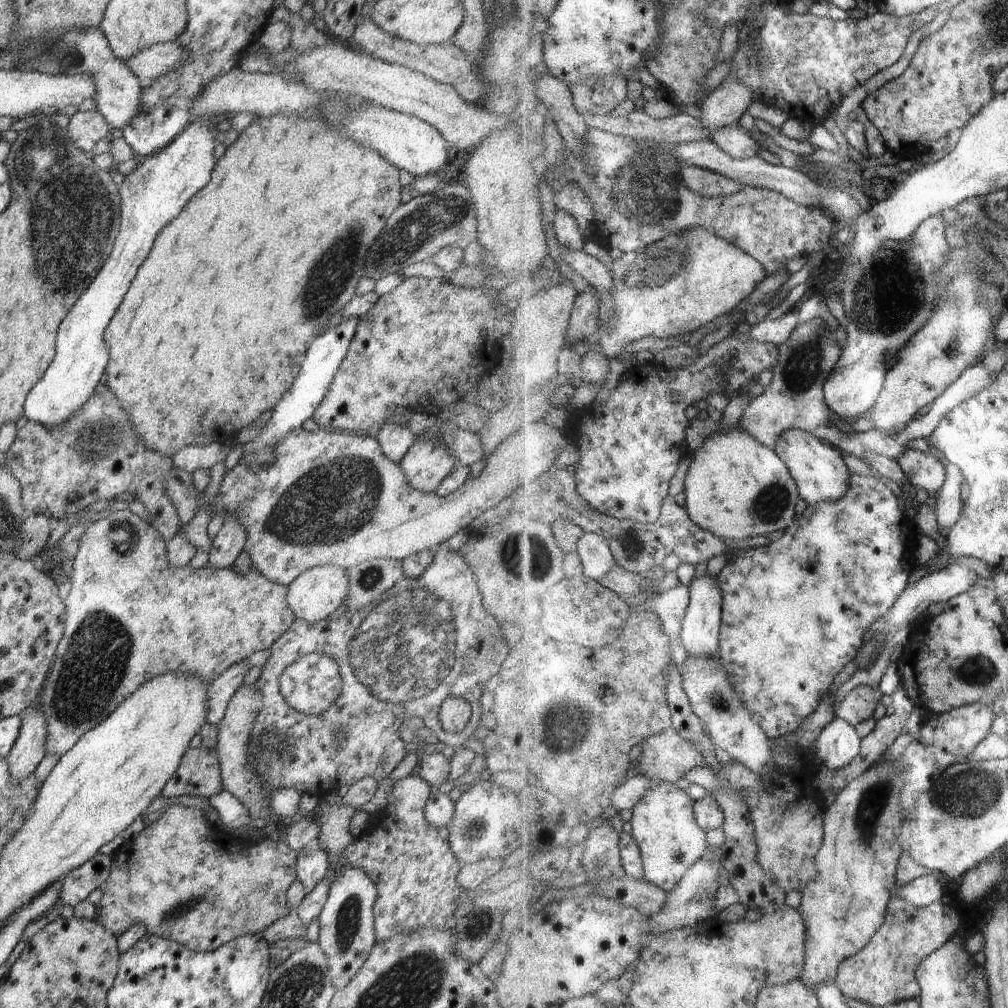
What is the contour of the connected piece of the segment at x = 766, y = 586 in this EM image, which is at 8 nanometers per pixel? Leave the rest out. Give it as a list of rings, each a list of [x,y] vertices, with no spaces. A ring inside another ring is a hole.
[[[876,474],[870,478],[854,475],[848,495],[844,498],[826,500],[826,502],[820,502],[818,506],[809,506],[802,517],[798,516],[794,528],[790,528],[790,532],[786,532],[784,538],[776,540],[768,548],[746,550],[740,558],[730,561],[723,568],[718,575],[718,582],[720,582],[722,594],[724,594],[720,660],[730,672],[730,680],[732,680],[736,694],[744,700],[744,706],[748,708],[748,712],[768,732],[771,740],[783,739],[804,726],[804,722],[820,708],[822,698],[826,694],[830,694],[830,690],[835,687],[836,676],[842,674],[842,670],[860,654],[865,643],[866,632],[872,629],[874,622],[885,618],[896,606],[902,593],[908,590],[908,582],[912,576],[910,572],[915,569],[914,564],[910,562],[914,558],[910,552],[916,552],[916,544],[912,544],[912,542],[918,542],[919,533],[920,528],[915,519],[907,515],[904,498],[898,498],[892,488],[880,480],[879,475]]]

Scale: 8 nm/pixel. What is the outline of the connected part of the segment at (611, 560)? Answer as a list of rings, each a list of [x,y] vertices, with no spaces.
[[[585,533],[578,550],[583,560],[583,574],[601,582],[617,565],[616,556],[604,534]]]

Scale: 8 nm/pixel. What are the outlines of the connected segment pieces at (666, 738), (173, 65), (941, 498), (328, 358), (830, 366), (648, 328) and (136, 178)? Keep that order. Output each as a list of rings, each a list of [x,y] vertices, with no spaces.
[[[673,729],[646,740],[637,761],[640,775],[670,783],[680,782],[694,768],[704,767],[704,764],[706,756],[702,750]]]
[[[166,42],[136,52],[130,60],[126,60],[126,66],[145,84],[152,78],[160,78],[176,70],[186,58],[188,54],[182,46],[176,42]]]
[[[947,462],[947,468],[949,480],[935,498],[939,522],[946,533],[952,530],[962,518],[965,507],[964,498],[962,498],[962,484],[967,482],[964,472],[958,466]]]
[[[356,317],[347,318],[345,320],[339,319],[331,328],[322,334],[322,336],[316,337],[308,347],[306,351],[306,360],[302,363],[300,374],[296,376],[296,380],[292,383],[290,390],[280,398],[280,402],[274,407],[271,418],[264,424],[260,430],[260,434],[256,436],[252,442],[248,442],[244,445],[244,458],[248,458],[252,462],[252,467],[266,467],[268,462],[274,458],[274,452],[272,452],[272,446],[288,432],[300,428],[308,418],[311,418],[326,392],[328,392],[328,386],[332,384],[334,380],[334,374],[338,372],[340,364],[344,360],[348,347],[358,324]]]
[[[808,320],[801,324],[793,332],[790,340],[781,346],[781,358],[775,369],[774,382],[772,386],[764,392],[764,395],[757,397],[750,407],[746,410],[741,424],[741,428],[748,433],[751,433],[761,444],[769,448],[776,449],[780,438],[789,431],[807,431],[815,435],[818,428],[822,426],[832,427],[840,426],[842,418],[836,415],[825,402],[825,385],[832,377],[832,374],[837,368],[838,362],[843,356],[844,348],[840,348],[834,342],[834,336],[830,334],[828,326],[822,326],[821,320]]]
[[[708,230],[686,232],[686,236],[670,236],[670,240],[652,244],[646,250],[630,252],[613,262],[611,272],[613,288],[610,292],[615,299],[615,319],[613,325],[606,326],[601,322],[595,339],[599,339],[598,342],[612,359],[624,357],[626,346],[631,346],[636,340],[649,336],[680,338],[696,332],[712,320],[722,320],[748,300],[768,276],[765,267],[754,256]]]
[[[204,116],[198,120],[191,120],[182,134],[179,134],[164,150],[140,158],[136,169],[128,176],[119,178],[121,221],[110,256],[106,258],[100,272],[92,280],[92,284],[82,292],[82,296],[78,298],[76,304],[68,312],[68,316],[64,318],[64,322],[60,324],[60,330],[58,330],[56,337],[54,360],[48,366],[48,370],[44,372],[42,380],[28,392],[24,401],[23,409],[27,420],[34,420],[49,430],[58,428],[60,424],[68,422],[70,416],[78,408],[82,408],[90,400],[90,396],[94,394],[110,360],[110,350],[104,340],[104,331],[122,304],[122,298],[126,296],[130,283],[136,276],[136,271],[146,260],[159,232],[168,226],[182,212],[182,208],[190,202],[190,199],[210,182],[211,172],[217,161],[214,158],[214,148],[217,144],[214,118],[215,116]]]

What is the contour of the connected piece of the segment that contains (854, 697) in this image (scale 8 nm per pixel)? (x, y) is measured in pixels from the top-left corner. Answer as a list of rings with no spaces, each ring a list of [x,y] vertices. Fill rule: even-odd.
[[[860,683],[838,704],[837,718],[844,718],[850,724],[860,726],[864,720],[874,716],[880,702],[888,702],[888,698],[879,688],[870,688],[867,684]]]

